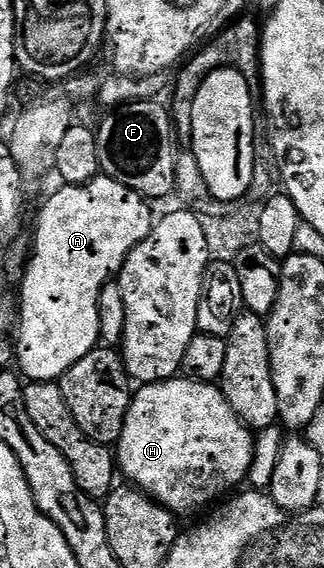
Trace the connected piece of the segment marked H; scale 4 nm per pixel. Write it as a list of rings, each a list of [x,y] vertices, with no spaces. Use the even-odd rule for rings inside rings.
[[[186,377],[166,379],[164,383],[148,383],[140,386],[138,390],[132,394],[131,407],[127,410],[123,432],[117,444],[117,467],[121,472],[122,478],[123,475],[127,478],[124,480],[126,480],[128,484],[138,487],[140,491],[151,496],[151,498],[161,504],[162,507],[167,507],[176,517],[183,517],[183,515],[191,515],[194,511],[199,511],[202,507],[209,506],[214,499],[220,498],[219,500],[222,500],[228,493],[236,490],[234,487],[251,471],[251,462],[255,459],[254,438],[256,439],[256,436],[253,434],[251,428],[240,421],[237,413],[233,413],[229,401],[223,396],[222,390],[220,390],[215,383],[197,383],[195,380]]]

